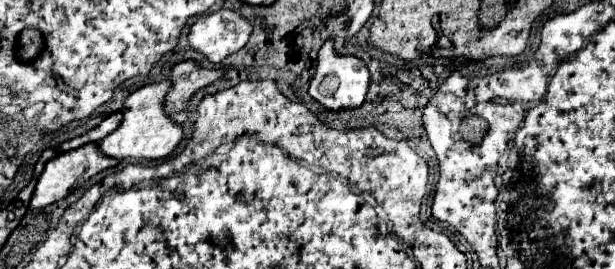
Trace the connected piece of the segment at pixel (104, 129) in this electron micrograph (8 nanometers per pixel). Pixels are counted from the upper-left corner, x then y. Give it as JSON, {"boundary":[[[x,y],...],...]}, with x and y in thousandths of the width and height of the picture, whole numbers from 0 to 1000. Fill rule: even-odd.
{"boundary":[[[185,416],[185,424],[179,424],[172,446],[166,446],[153,483],[140,491],[140,498],[133,498],[133,506],[127,506],[127,513],[117,513],[117,520],[111,520],[111,528],[104,528],[104,535],[98,535],[98,550],[107,565],[107,558],[117,558],[117,550],[130,550],[130,543],[137,543],[137,535],[143,535],[143,528],[163,528],[166,513],[172,513],[176,498],[182,498],[182,491],[195,468],[198,439],[202,439],[198,416]]]}

